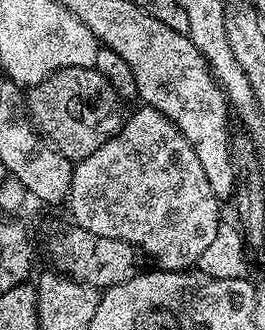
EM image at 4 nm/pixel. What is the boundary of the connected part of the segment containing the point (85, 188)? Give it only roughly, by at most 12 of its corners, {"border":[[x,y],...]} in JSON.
{"border":[[146,106],[74,165],[72,221],[186,272],[221,202]]}

